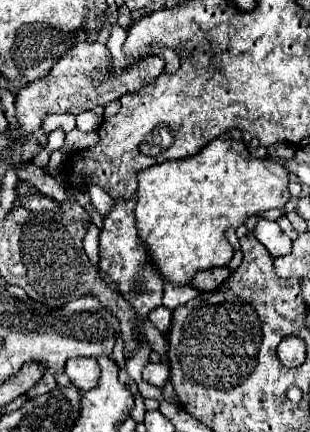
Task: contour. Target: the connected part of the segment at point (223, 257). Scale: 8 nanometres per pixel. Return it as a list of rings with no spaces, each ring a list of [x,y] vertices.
[[[227,138],[211,140],[195,156],[171,160],[139,170],[137,182],[139,182],[135,196],[137,234],[145,244],[151,264],[159,270],[165,282],[171,282],[175,286],[187,286],[189,280],[201,270],[229,264],[233,256],[233,248],[225,238],[225,230],[229,226],[237,228],[245,224],[249,216],[265,212],[269,208],[283,208],[289,202],[289,190],[287,190],[289,178],[285,176],[285,168],[281,168],[273,160],[259,160],[249,156],[247,146],[243,142],[227,140]]]

